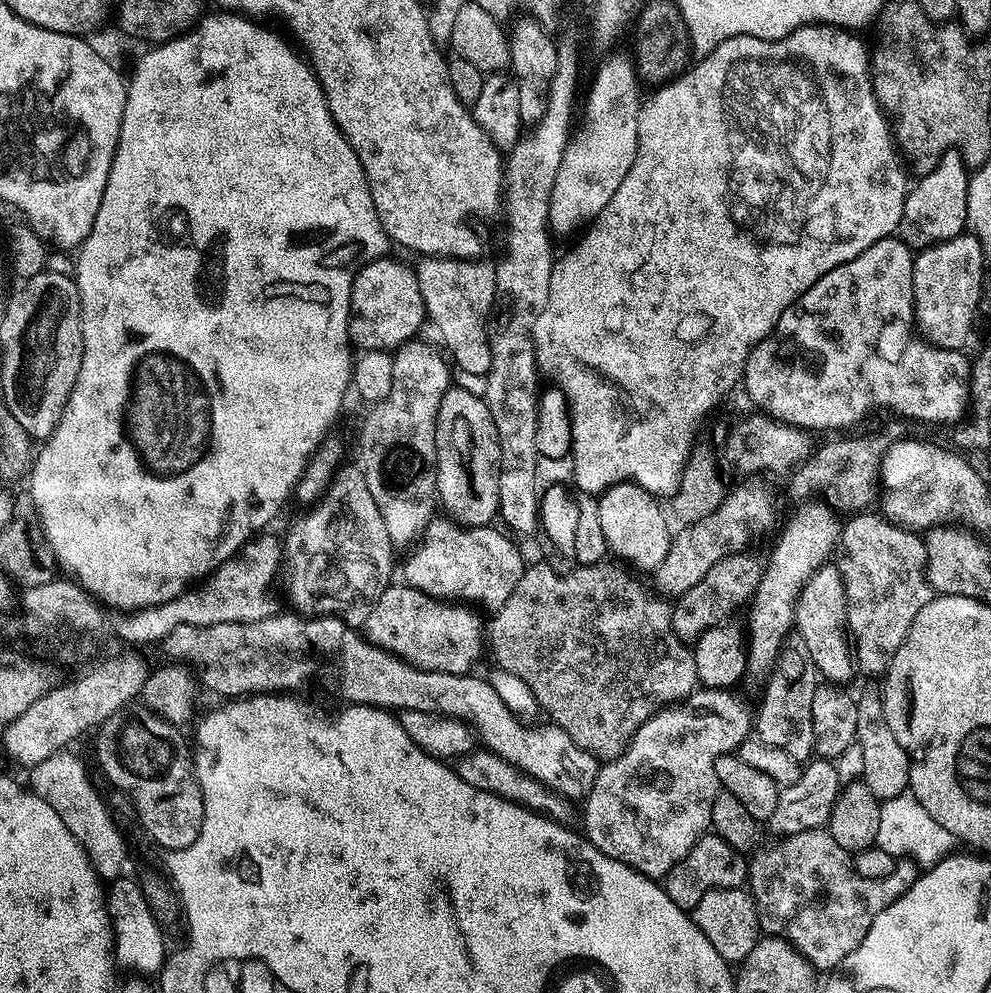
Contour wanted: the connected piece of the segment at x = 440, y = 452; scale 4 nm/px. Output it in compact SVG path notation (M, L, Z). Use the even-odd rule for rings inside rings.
M457 386L449 387L444 393L434 430L434 446L436 447L436 494L439 507L444 508L443 515L447 519L469 528L483 528L493 523L492 515L497 515L500 506L500 443L498 430L494 426L494 418L490 418L490 410L486 406L483 395L476 395L470 389Z

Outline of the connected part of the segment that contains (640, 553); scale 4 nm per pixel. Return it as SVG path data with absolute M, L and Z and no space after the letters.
M624 481L620 484L609 485L597 499L599 506L599 521L602 527L603 537L606 538L609 551L617 559L628 563L631 567L638 567L648 572L655 571L666 556L671 544L671 531L668 532L668 526L661 508L658 506L659 501L647 489L632 481Z

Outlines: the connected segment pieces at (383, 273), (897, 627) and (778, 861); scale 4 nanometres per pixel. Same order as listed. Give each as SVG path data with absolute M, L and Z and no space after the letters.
M388 258L369 260L357 271L352 283L348 338L360 350L395 350L413 339L419 333L416 331L426 324L424 299L415 271L396 260L384 259Z
M856 514L853 520L845 519L840 530L838 555L834 563L840 569L844 593L848 599L848 631L854 645L854 660L864 672L887 673L888 663L898 654L898 646L906 638L918 610L926 606L934 593L926 575L928 555L924 550L925 541L917 533L891 524L879 514Z
M823 827L785 836L776 843L780 844L774 845L769 852L757 851L751 857L746 884L756 903L761 929L769 936L781 937L794 945L817 970L834 969L846 954L858 950L858 946L869 939L874 918L902 898L918 875L917 861L904 858L897 863L894 874L886 874L886 878L862 878L862 874L854 870L849 852L842 850Z

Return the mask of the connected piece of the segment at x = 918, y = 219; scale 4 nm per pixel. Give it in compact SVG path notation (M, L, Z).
M959 151L945 152L938 166L930 174L919 177L911 185L910 191L904 197L905 225L909 224L924 242L939 242L952 240L965 231L968 218L968 181L969 169Z

